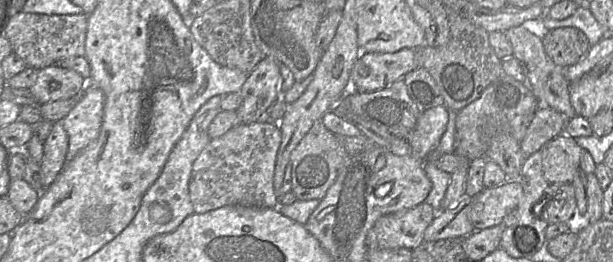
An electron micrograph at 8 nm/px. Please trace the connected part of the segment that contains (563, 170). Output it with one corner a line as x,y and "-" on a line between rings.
561,134
541,150
543,175
549,184
570,184
580,169
582,147
576,140

